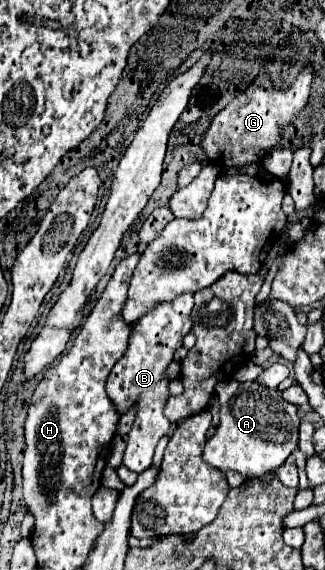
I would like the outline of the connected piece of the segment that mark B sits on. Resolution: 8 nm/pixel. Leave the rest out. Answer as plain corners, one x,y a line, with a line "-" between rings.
180,294
174,302
160,302
150,314
144,314
134,322
134,334
130,334
130,346
126,348
126,358
120,358
106,380
106,394
114,402
114,408
121,415
126,414
132,406
138,406
132,430
128,432
126,450
122,456
122,466
132,472
142,472
150,466
154,448
162,436
168,434
170,422
164,418
162,410
166,400
170,398
166,378
166,368
174,360
174,352
182,346
184,336
192,330
192,312
194,296

